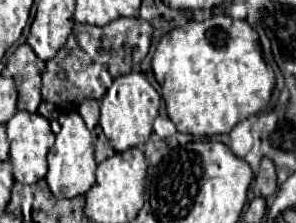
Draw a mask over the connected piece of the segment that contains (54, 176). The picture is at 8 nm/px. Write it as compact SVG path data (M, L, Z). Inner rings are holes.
M69 112L61 118L61 132L57 134L57 140L47 156L49 172L45 176L53 196L57 198L75 198L79 194L85 194L95 184L94 146L91 142L91 134L83 122L83 118L77 112Z

